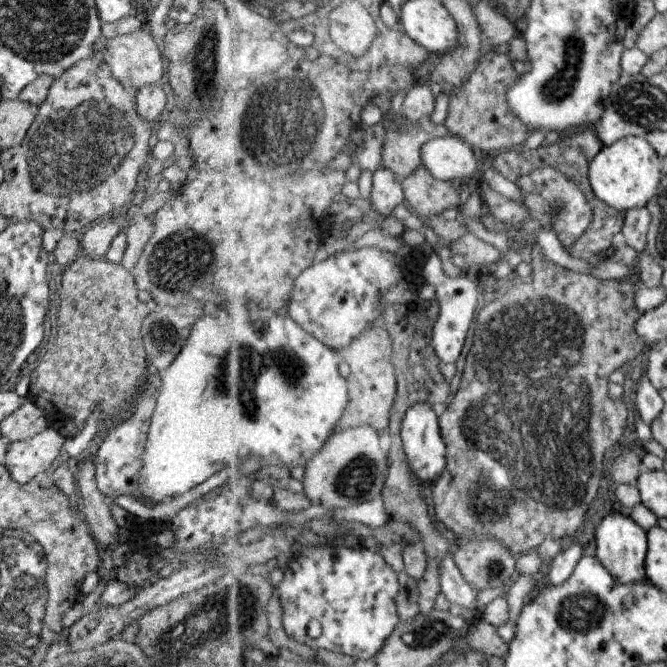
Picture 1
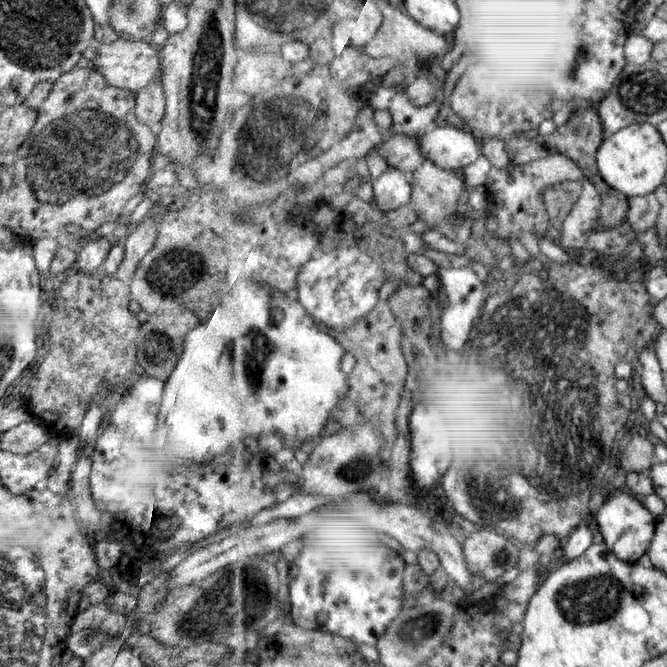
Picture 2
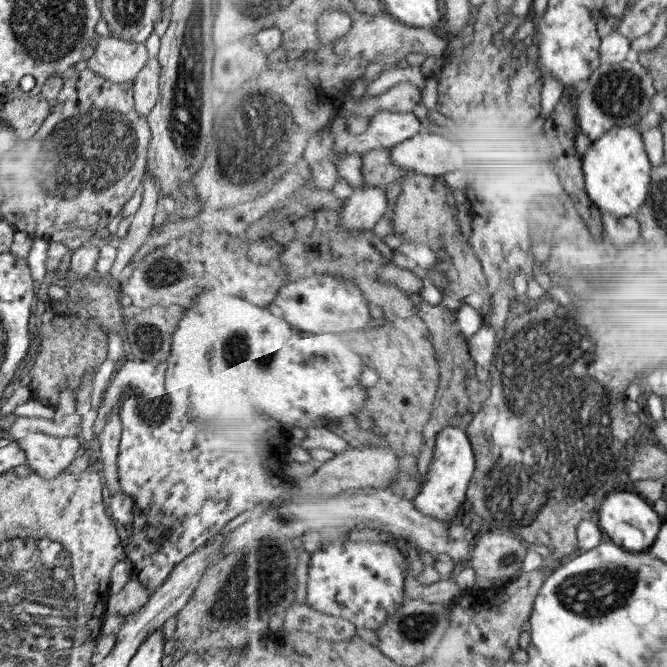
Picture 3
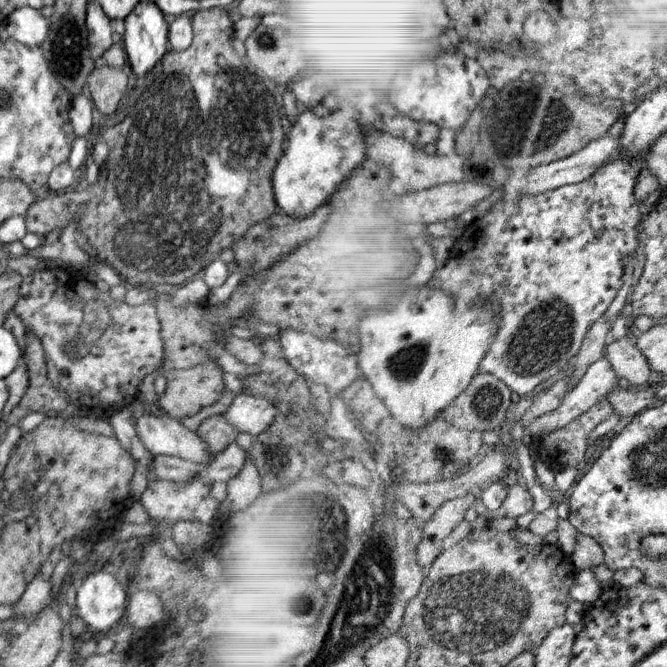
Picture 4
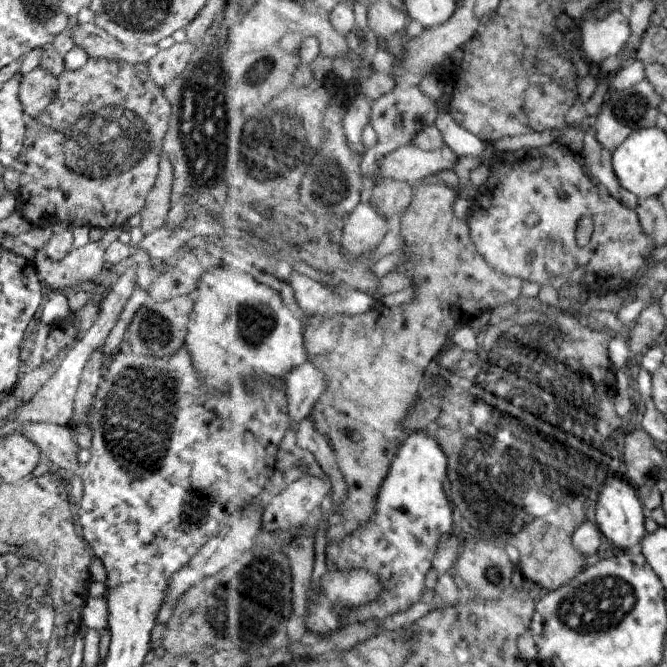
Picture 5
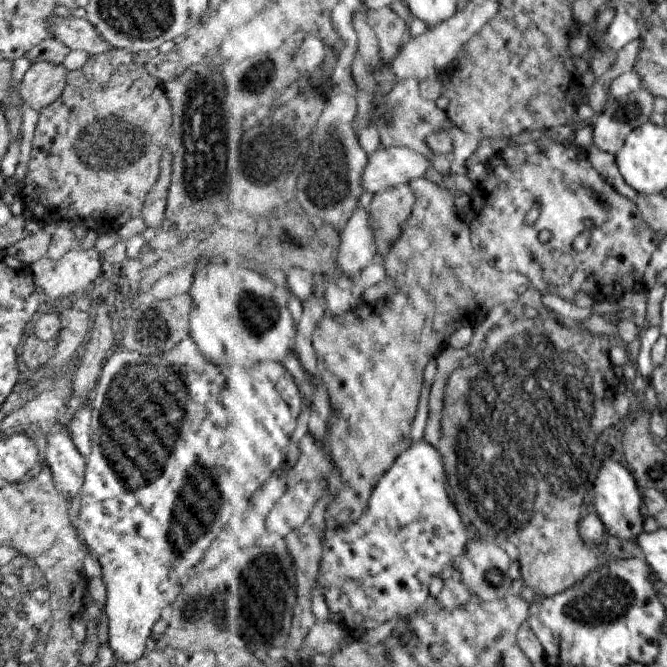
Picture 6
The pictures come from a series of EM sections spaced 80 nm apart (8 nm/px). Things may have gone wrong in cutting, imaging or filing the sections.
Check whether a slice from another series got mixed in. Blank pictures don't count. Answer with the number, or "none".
none

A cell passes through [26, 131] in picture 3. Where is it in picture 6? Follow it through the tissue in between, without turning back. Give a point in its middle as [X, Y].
[44, 83]

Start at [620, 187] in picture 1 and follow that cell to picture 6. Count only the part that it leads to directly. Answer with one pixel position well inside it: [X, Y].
[651, 161]

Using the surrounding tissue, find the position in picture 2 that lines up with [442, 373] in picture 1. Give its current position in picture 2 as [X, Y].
[446, 362]

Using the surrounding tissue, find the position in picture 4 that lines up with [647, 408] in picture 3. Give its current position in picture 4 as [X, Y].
[89, 148]

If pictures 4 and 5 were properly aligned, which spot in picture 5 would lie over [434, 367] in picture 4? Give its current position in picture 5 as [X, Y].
[225, 340]

